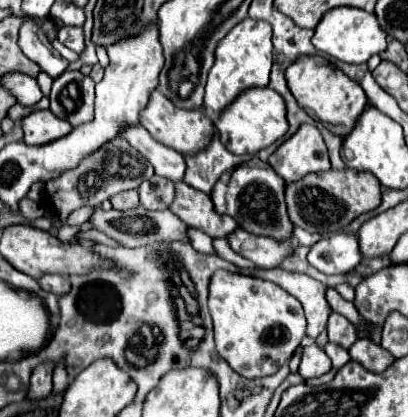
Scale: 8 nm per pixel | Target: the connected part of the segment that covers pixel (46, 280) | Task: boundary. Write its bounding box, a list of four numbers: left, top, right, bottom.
[38,275,68,295]

